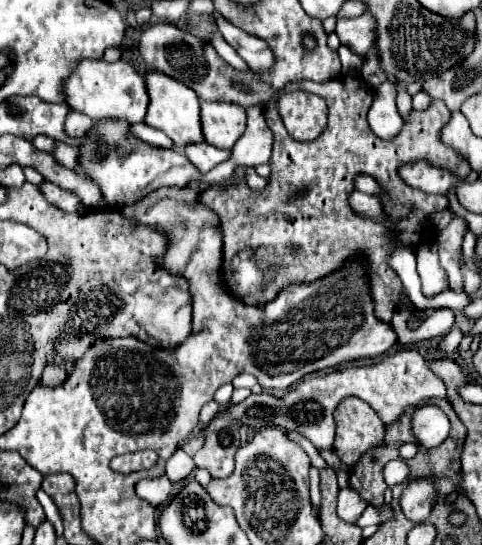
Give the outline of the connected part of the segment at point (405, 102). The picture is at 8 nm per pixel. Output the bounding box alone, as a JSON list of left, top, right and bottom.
[397,81,411,117]

